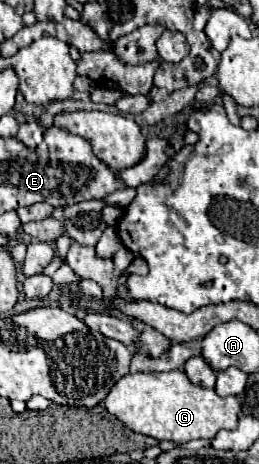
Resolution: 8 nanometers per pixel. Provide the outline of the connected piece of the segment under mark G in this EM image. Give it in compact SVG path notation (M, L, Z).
M181 370L127 374L111 388L103 404L123 424L131 426L131 430L177 444L185 444L195 438L211 440L223 428L235 430L241 412L241 404L235 396L221 398L215 394L215 390L195 386Z

